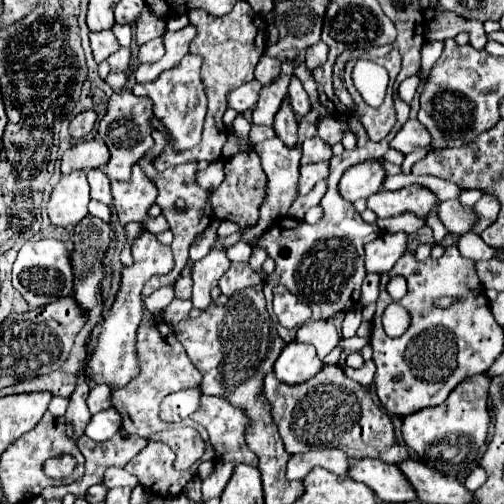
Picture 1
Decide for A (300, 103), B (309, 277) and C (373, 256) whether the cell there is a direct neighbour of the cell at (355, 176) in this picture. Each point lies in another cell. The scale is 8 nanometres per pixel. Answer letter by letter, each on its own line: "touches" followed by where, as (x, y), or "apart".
A: apart
B: touches (344, 172)
C: apart

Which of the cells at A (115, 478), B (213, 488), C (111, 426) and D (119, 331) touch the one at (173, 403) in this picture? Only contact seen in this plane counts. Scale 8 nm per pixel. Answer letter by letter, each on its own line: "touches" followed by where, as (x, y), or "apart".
A: apart
B: touches (196, 409)
C: apart
D: apart

